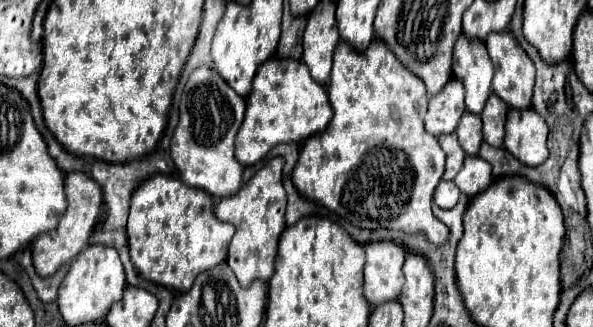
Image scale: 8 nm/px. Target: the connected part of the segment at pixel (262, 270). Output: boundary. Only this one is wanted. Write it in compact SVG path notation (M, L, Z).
M281 156L269 160L249 182L243 184L236 195L222 198L215 208L217 218L232 223L237 231L229 244L227 264L235 272L241 286L249 286L253 280L267 282L269 276L273 276L279 236L285 230L285 206L287 206L281 170L283 170Z

